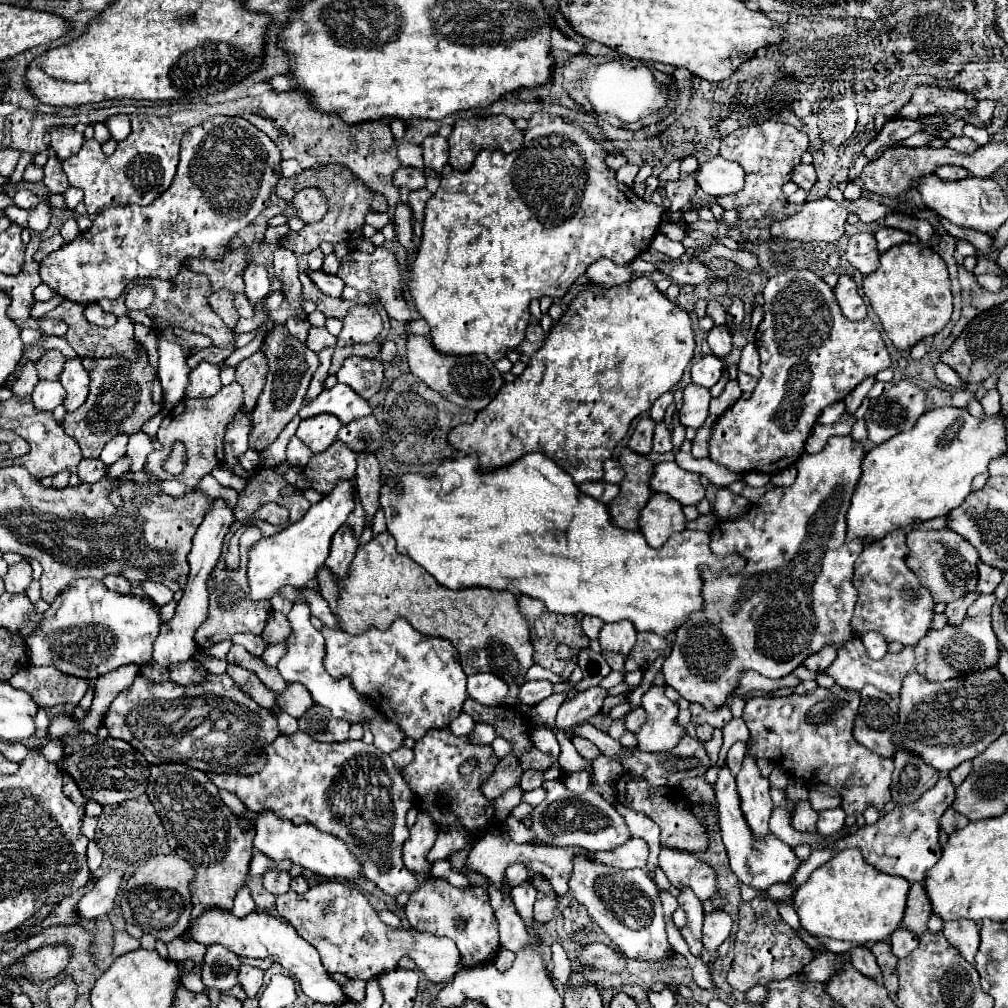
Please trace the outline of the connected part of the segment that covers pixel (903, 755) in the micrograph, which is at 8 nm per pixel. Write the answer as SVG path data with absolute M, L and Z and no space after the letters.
M899 748L893 760L895 760L893 784L891 784L893 802L901 804L915 802L939 780L939 772L935 772L929 764L925 764L921 756L915 756L915 752Z

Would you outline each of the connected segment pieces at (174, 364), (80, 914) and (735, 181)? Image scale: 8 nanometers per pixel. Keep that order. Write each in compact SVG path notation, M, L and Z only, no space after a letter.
M159 340L159 370L157 376L163 386L165 406L175 406L185 398L185 390L189 384L191 368L187 366L187 358L179 344Z
M109 872L103 878L99 878L95 886L77 902L75 916L79 920L91 920L107 914L113 908L113 900L119 892L121 878L123 878L123 872Z
M715 156L713 160L699 166L697 170L699 188L705 194L715 196L715 198L731 196L739 192L739 188L743 188L743 180L745 180L745 172L741 164L729 162L721 156Z

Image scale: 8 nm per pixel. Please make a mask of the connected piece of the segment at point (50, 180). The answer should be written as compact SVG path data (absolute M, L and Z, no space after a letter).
M49 156L49 160L47 160L43 172L45 172L43 184L45 184L51 192L55 192L55 194L65 194L67 188L71 186L69 180L67 180L67 176L65 176L65 172L63 172L63 168L61 168L61 160L59 160L57 156Z

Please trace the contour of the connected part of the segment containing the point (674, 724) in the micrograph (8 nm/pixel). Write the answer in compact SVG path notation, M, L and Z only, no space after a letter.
M651 686L643 694L643 708L647 712L645 726L637 732L637 748L643 752L671 750L687 730L677 722L679 708L667 700L663 686Z

